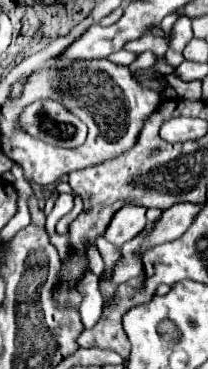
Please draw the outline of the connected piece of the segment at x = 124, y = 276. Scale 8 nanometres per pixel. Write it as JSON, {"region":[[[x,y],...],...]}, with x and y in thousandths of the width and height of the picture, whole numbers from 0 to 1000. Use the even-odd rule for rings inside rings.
{"region":[[[712,607],[712,618],[692,623],[692,629],[673,629],[663,640],[654,640],[654,650],[625,650],[625,656],[606,656],[596,667],[587,667],[587,705],[558,715],[558,726],[548,726],[548,759],[558,764],[606,764],[615,753],[635,753],[635,748],[663,748],[663,743],[683,743],[683,710],[644,694],[644,683],[673,672],[673,661],[683,661],[683,650],[692,650],[692,640],[702,640],[702,629],[731,618],[731,607]]]}

